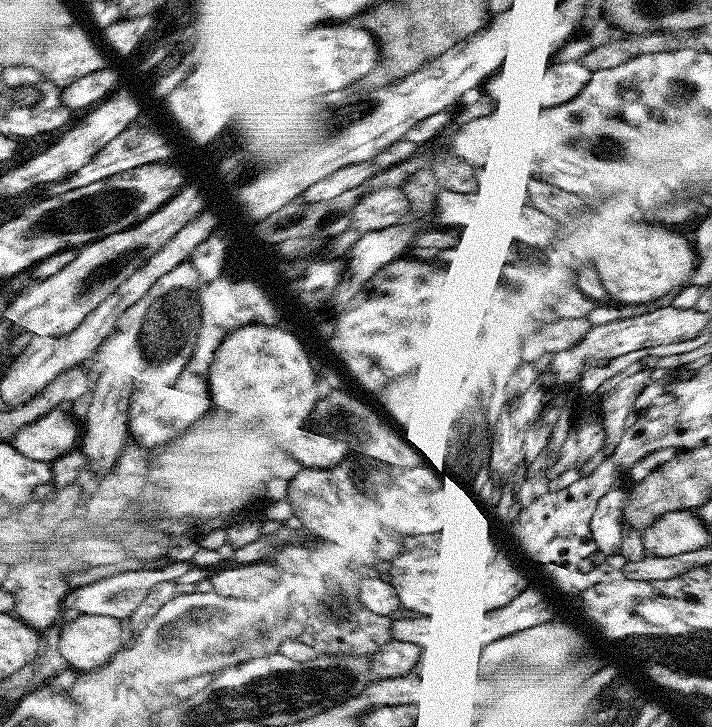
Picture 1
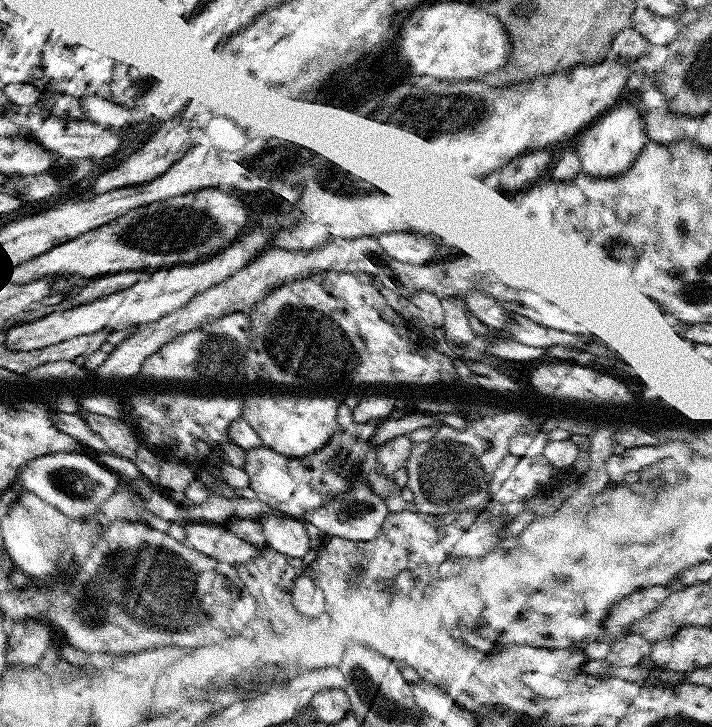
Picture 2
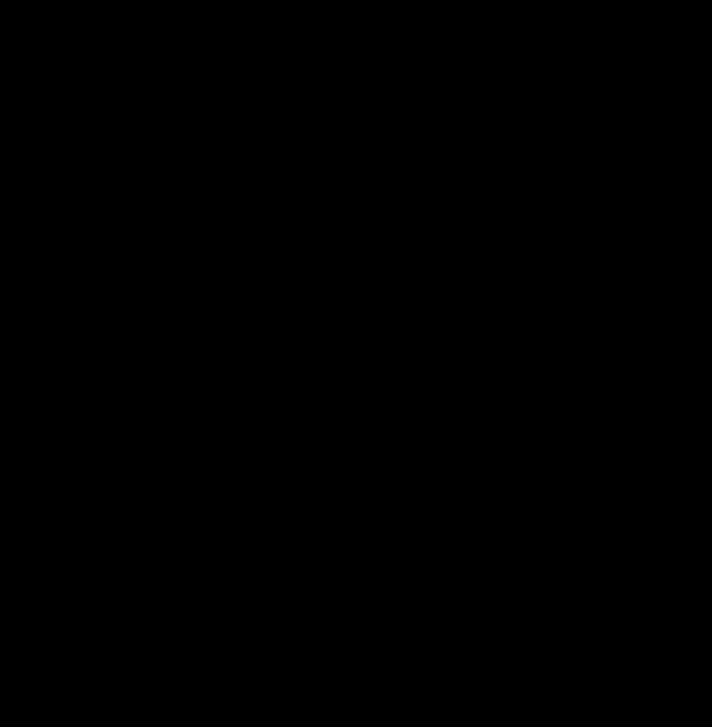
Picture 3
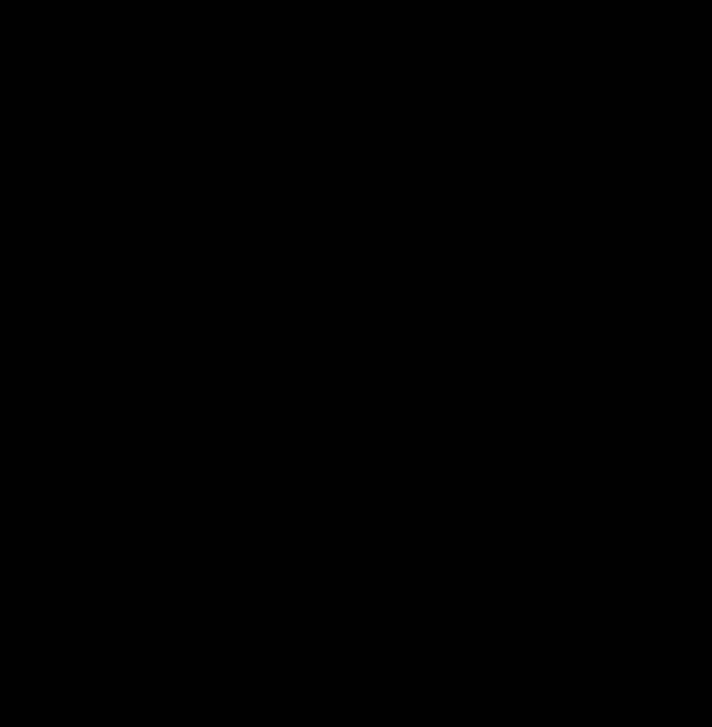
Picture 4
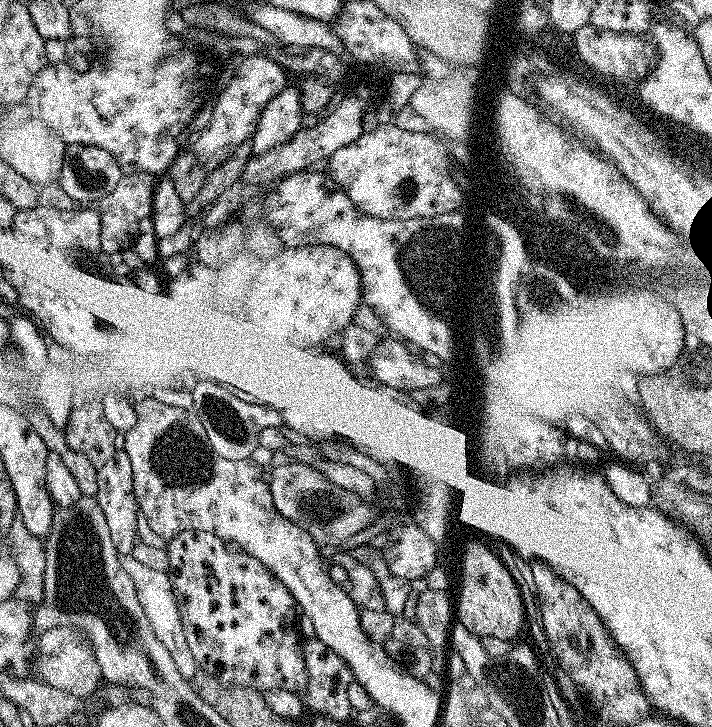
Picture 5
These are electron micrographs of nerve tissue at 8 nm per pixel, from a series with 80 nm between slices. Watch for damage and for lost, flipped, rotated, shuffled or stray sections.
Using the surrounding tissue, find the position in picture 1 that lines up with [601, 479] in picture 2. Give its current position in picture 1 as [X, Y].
[575, 396]

